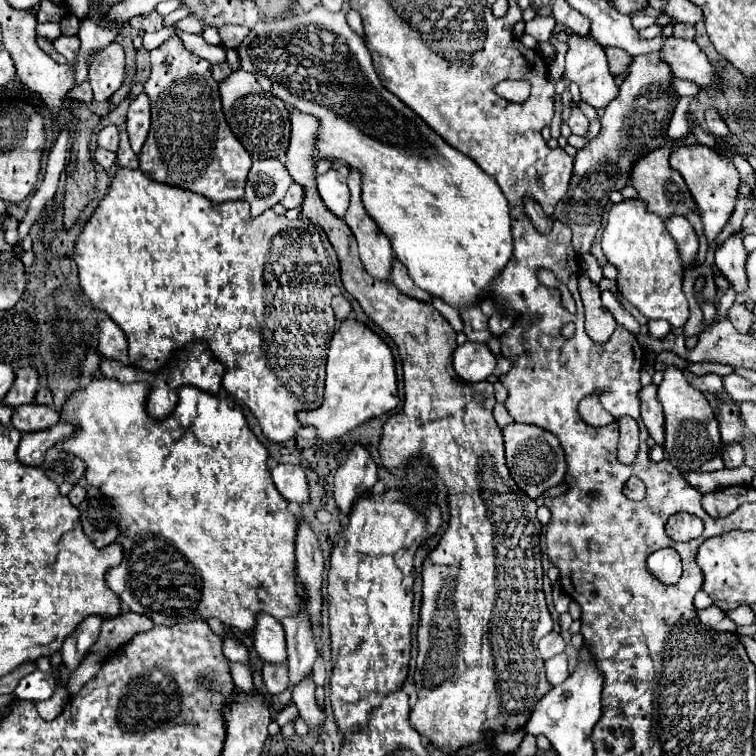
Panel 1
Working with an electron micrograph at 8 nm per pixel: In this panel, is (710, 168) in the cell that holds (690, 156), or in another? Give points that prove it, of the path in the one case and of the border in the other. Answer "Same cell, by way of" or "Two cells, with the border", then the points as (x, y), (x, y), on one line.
Same cell, by way of (701, 160)

